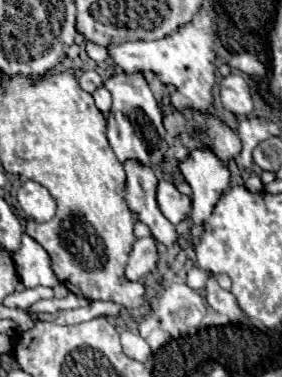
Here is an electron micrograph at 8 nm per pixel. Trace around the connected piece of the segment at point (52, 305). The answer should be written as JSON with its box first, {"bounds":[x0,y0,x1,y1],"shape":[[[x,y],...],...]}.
{"bounds":[29,298,69,312],"shape":[[[51,298],[51,300],[39,300],[37,304],[33,304],[29,310],[33,312],[57,312],[61,308],[69,306],[69,300],[57,300],[57,298]]]}

